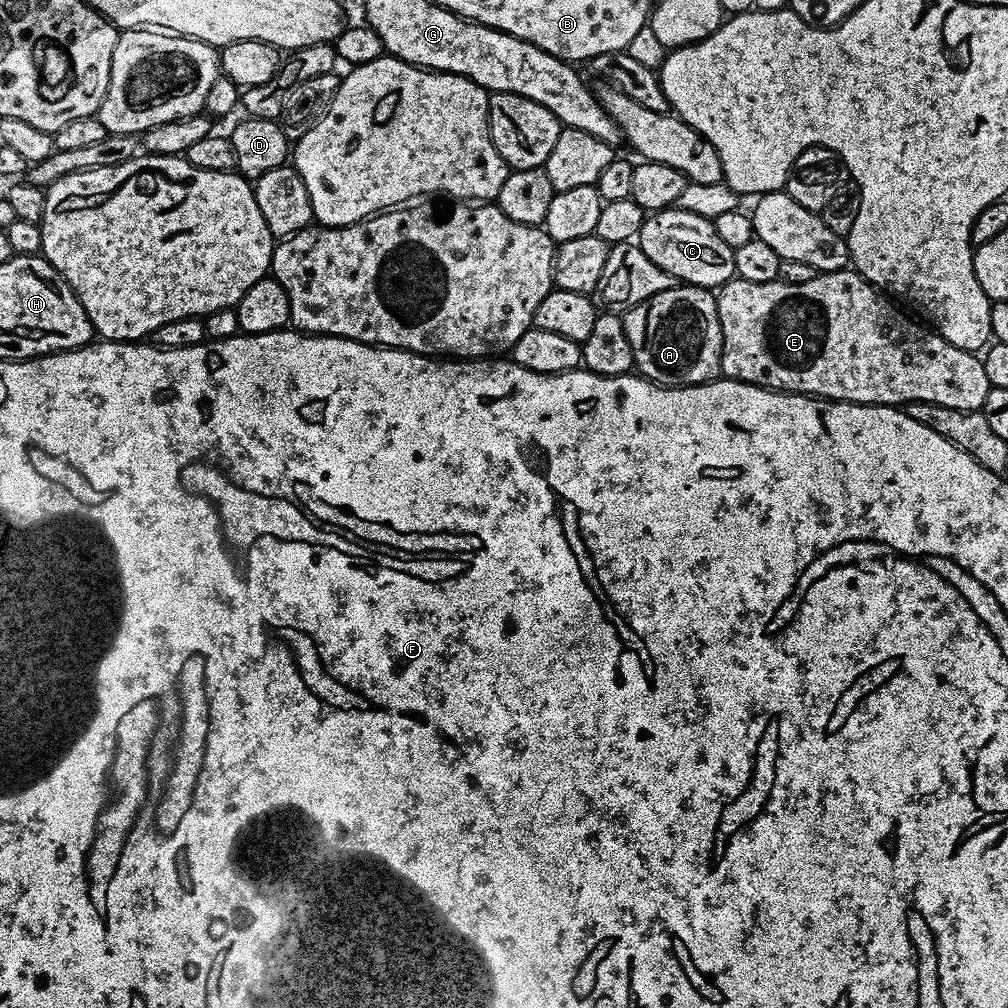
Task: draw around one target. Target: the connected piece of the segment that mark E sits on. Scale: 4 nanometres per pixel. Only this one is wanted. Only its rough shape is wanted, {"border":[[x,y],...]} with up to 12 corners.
{"border":[[855,270],[733,278],[721,373],[983,409],[983,359]]}

